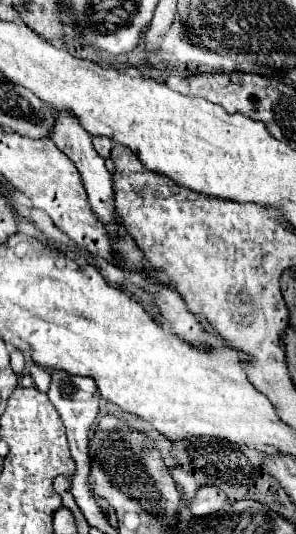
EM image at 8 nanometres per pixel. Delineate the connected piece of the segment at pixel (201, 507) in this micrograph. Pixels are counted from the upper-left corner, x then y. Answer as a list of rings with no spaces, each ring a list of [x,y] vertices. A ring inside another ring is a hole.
[[[203,486],[203,488],[199,488],[197,496],[189,504],[189,510],[193,516],[209,516],[209,514],[223,510],[227,504],[229,504],[229,500],[223,490],[215,488],[215,486]]]

